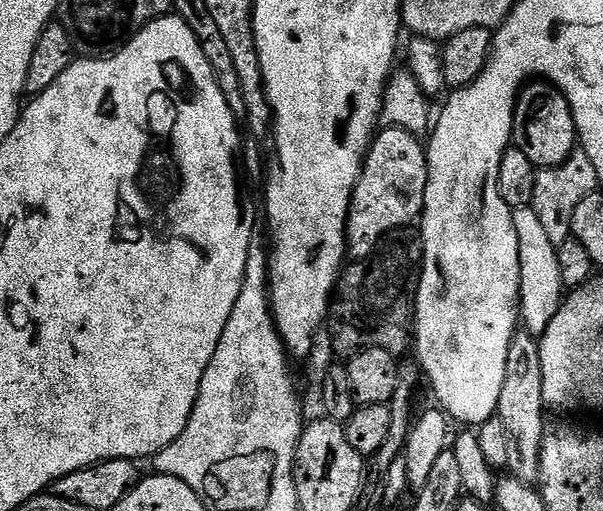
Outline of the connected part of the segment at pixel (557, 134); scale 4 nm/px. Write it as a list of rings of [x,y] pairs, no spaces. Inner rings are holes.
[[[533,81],[522,88],[513,118],[513,143],[526,154],[538,170],[555,168],[576,150],[579,136],[572,106],[555,87],[544,81]]]

